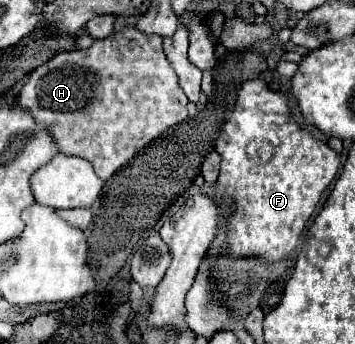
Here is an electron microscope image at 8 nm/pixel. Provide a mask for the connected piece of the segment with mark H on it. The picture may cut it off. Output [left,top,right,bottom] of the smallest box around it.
[17,27,187,181]

